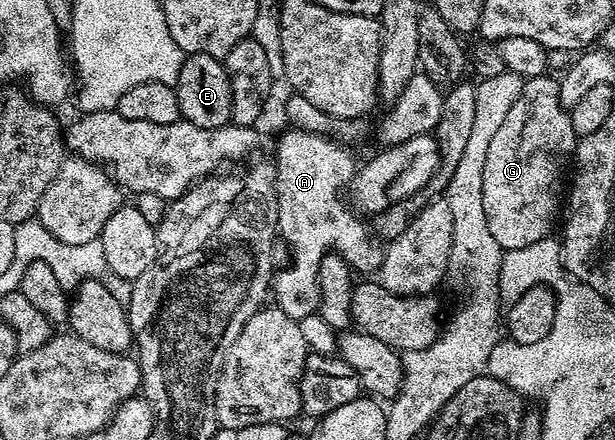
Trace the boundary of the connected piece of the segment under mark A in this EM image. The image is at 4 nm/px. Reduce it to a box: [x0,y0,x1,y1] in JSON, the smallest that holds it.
[271,129,383,321]

